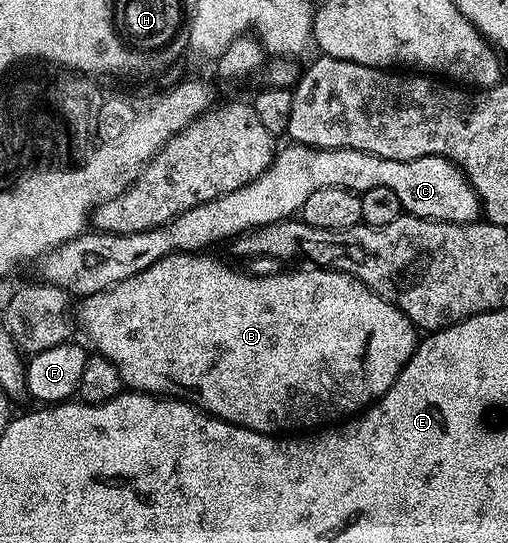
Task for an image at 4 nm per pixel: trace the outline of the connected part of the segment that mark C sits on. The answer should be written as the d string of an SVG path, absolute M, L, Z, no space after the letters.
M289 143L282 153L280 150L274 156L269 169L260 173L251 183L230 193L224 193L215 201L191 207L162 225L139 231L135 237L105 237L103 255L115 257L115 259L139 257L139 265L146 269L151 263L171 253L205 251L210 248L208 245L213 245L216 241L225 241L228 237L235 236L236 233L244 234L246 231L274 225L277 221L292 218L303 207L303 203L307 203L308 197L314 191L336 185L340 189L352 189L358 195L366 193L371 187L387 187L389 190L395 191L395 195L399 195L401 208L410 217L422 217L428 221L476 221L479 217L477 193L470 188L469 181L466 180L464 174L445 157L420 157L400 161L399 159L383 159L379 155L371 155L367 151L358 149L321 149L316 145Z

